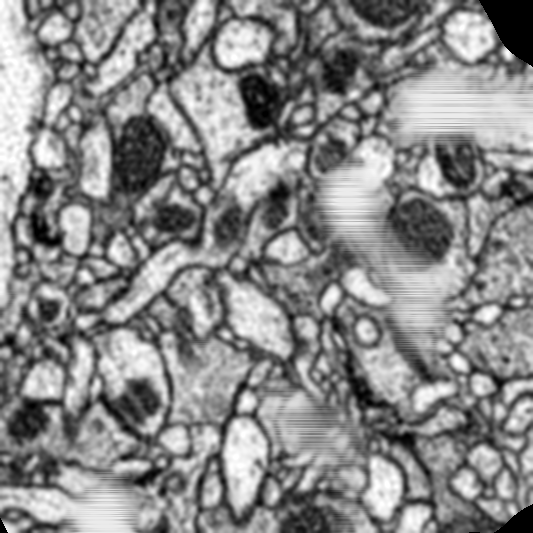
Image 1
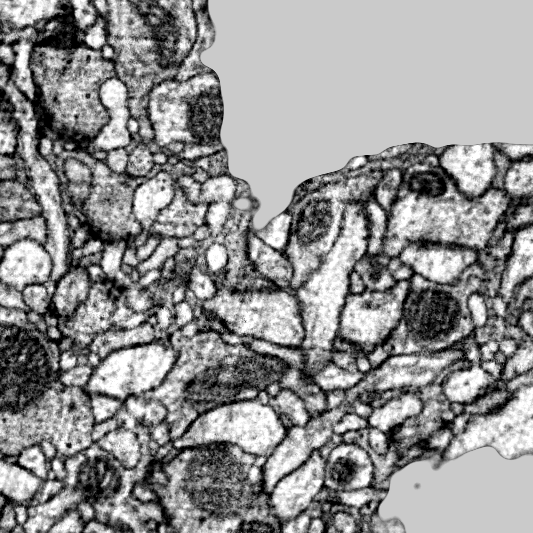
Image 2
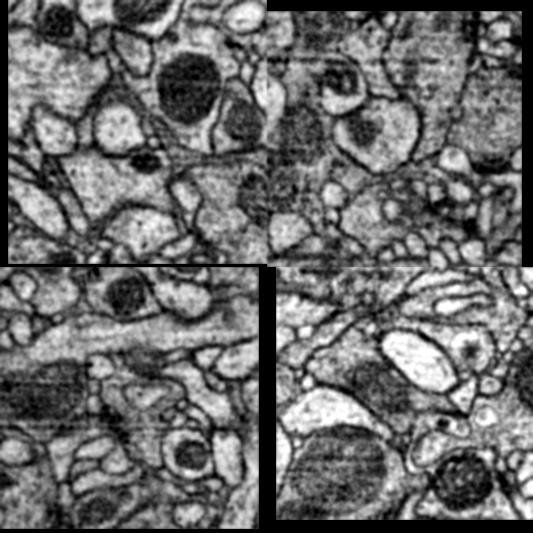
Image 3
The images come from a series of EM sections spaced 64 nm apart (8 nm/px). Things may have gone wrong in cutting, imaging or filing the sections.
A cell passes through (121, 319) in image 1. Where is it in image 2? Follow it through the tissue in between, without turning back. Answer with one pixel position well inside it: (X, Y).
(323, 295)

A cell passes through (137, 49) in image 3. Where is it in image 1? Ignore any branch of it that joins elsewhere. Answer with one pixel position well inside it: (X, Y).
(323, 24)

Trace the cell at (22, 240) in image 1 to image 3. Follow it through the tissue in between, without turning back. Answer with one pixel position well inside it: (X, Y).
(99, 448)

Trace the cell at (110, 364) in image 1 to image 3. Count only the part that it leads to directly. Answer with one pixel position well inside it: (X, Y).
(323, 407)

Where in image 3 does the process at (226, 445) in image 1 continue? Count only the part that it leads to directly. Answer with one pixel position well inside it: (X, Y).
(423, 364)

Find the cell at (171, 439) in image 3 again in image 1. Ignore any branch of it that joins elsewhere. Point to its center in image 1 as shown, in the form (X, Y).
(48, 305)

